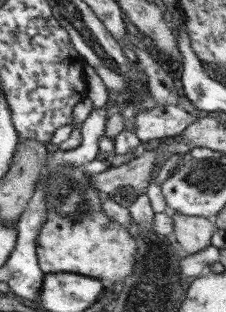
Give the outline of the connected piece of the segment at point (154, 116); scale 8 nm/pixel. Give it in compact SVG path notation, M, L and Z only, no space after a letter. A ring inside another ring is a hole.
M156 104L151 110L139 110L135 116L135 133L141 142L180 135L197 117L181 105Z

